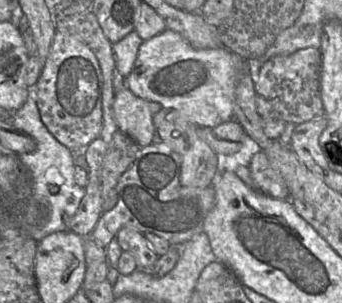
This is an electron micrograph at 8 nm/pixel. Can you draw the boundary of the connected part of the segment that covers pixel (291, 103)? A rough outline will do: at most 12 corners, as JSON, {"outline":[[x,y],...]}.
{"outline":[[319,49],[246,62],[286,123],[324,116]]}

